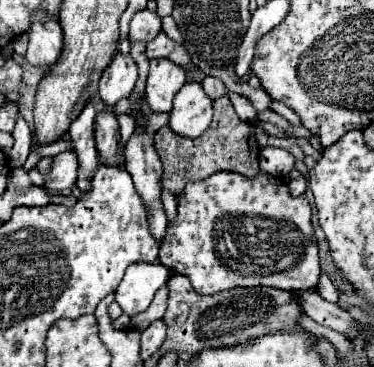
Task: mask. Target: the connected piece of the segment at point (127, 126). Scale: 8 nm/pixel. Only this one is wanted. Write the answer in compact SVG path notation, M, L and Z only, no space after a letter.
M125 114L119 116L117 120L119 120L119 126L121 126L121 144L125 146L127 144L127 138L131 138L131 134L135 130L135 122L133 122L133 118L129 118Z

